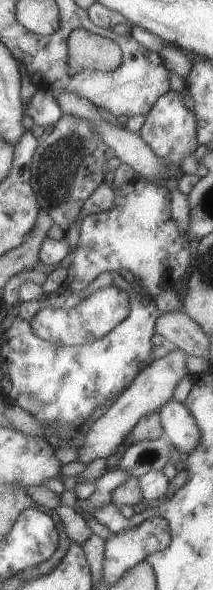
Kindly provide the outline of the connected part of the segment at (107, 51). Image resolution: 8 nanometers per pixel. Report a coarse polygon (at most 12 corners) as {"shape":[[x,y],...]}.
{"shape":[[71,30],[66,42],[70,74],[108,72],[121,63],[114,41]]}

